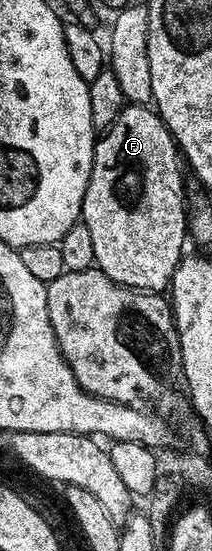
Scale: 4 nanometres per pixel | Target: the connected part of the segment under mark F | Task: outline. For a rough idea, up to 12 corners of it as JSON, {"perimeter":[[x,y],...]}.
{"perimeter":[[152,107],[93,145],[80,219],[125,288],[170,287],[183,160]]}

